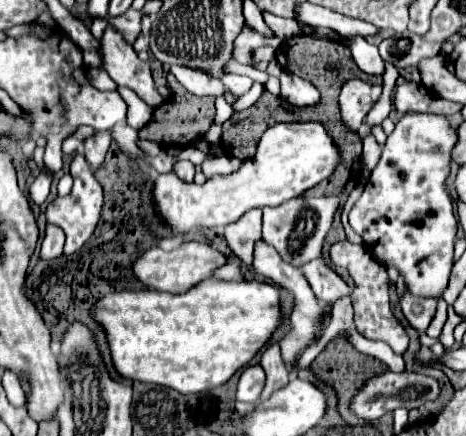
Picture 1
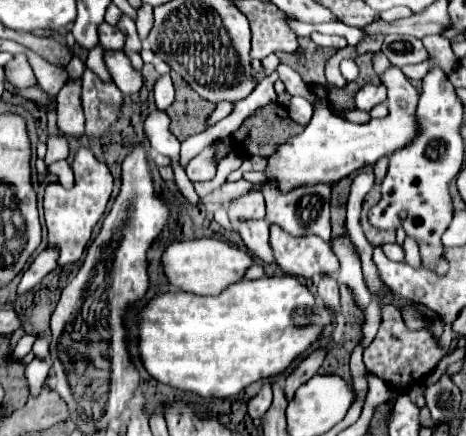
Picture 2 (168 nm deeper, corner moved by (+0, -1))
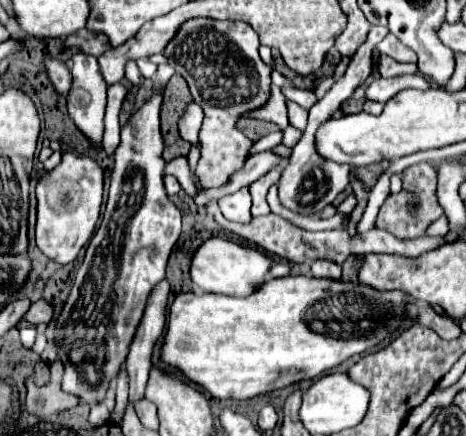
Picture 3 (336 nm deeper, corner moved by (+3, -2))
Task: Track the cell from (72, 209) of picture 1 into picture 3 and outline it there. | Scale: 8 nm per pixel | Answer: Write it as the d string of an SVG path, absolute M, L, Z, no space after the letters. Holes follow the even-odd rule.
M63 154L61 162L37 182L37 246L59 264L69 264L91 240L103 198L103 170L87 156Z

